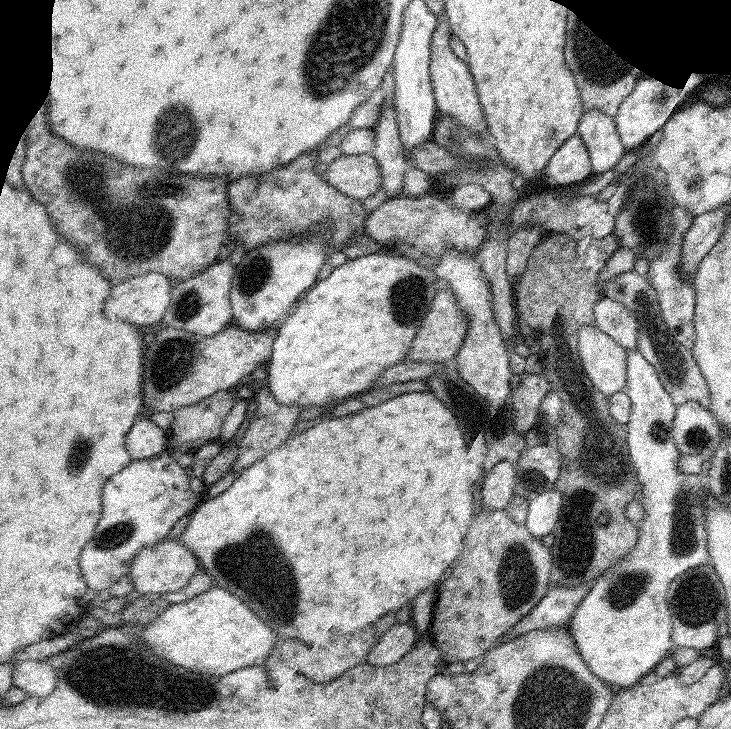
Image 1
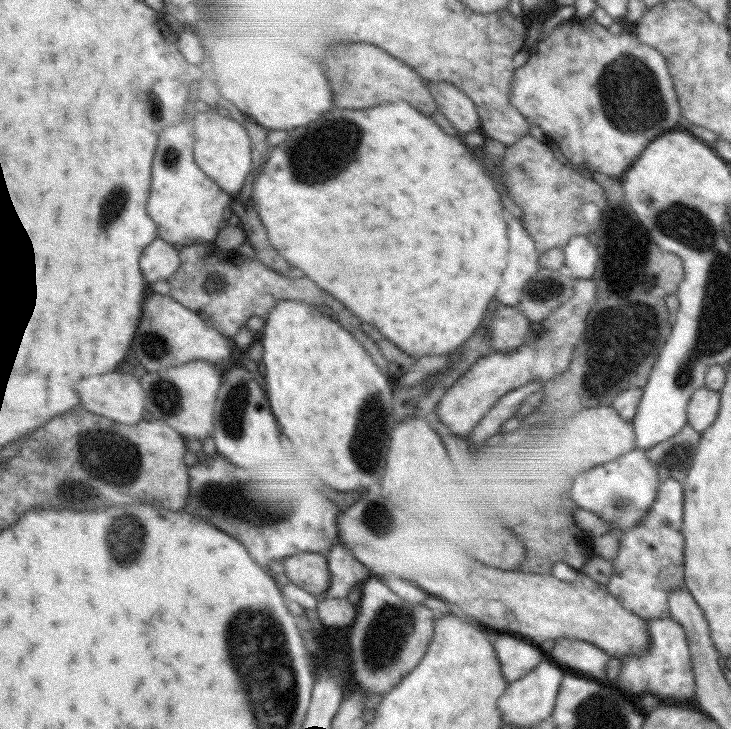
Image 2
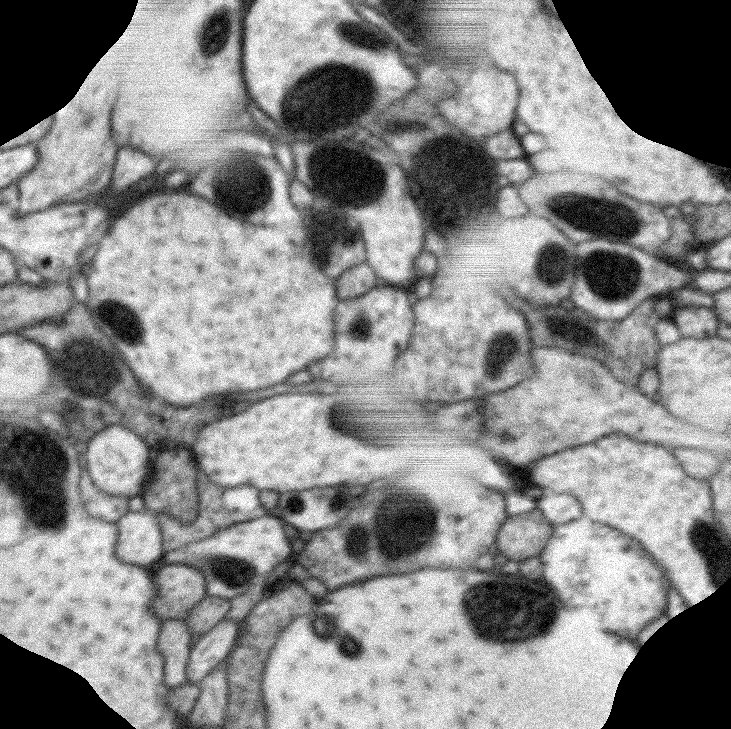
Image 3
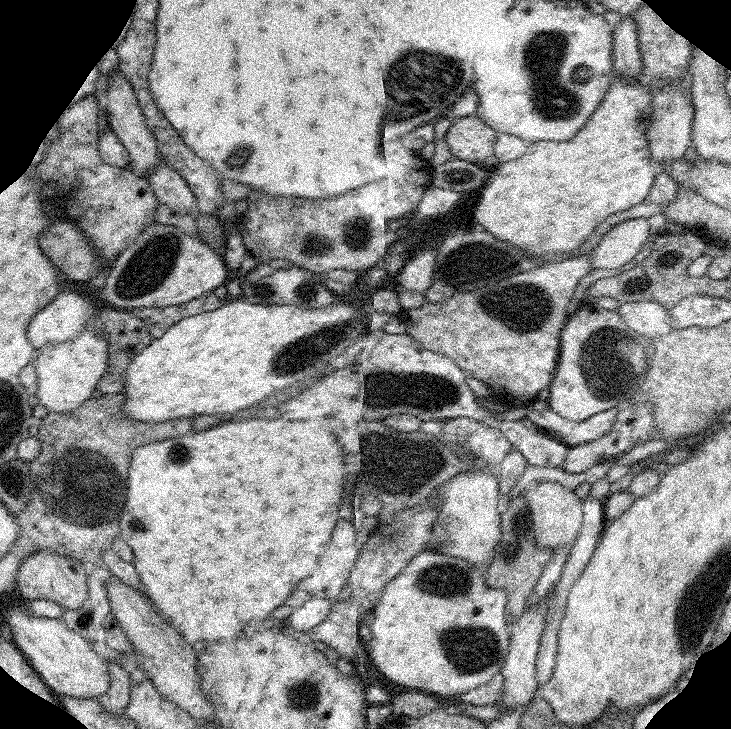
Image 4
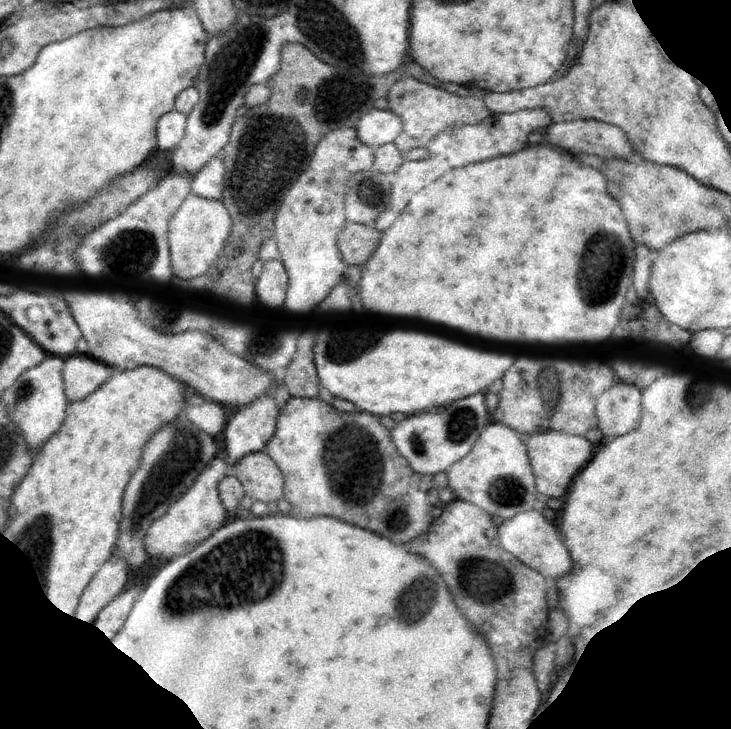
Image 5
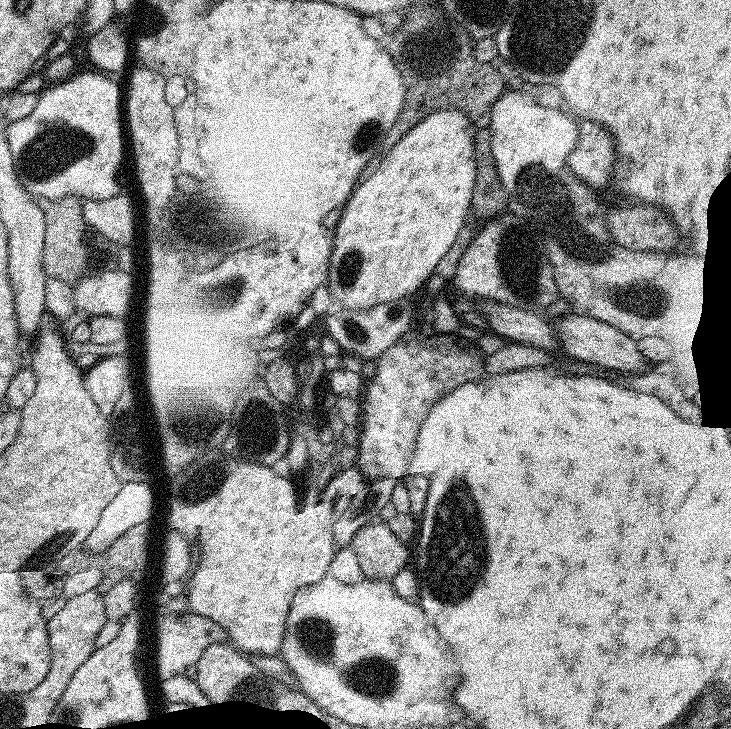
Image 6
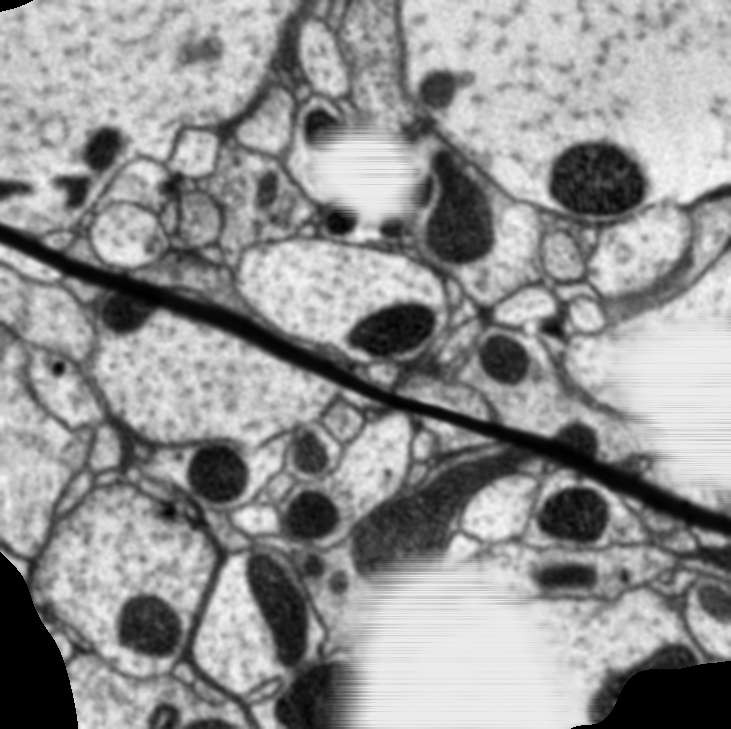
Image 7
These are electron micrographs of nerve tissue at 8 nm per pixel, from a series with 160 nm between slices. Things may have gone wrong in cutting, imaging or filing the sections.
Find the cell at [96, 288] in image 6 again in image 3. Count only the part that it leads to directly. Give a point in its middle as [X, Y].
[485, 109]

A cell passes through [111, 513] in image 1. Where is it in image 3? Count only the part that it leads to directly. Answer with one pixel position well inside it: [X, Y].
[113, 509]

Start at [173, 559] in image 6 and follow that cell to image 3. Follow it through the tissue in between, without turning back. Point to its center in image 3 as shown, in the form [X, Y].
[573, 400]

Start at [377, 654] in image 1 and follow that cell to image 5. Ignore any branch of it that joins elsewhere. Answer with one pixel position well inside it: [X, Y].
[576, 137]

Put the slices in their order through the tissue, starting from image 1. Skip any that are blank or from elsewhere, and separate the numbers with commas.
1, 2, 5, 7, 3, 4, 6

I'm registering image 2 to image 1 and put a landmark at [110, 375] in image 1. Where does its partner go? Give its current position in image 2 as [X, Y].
[107, 325]

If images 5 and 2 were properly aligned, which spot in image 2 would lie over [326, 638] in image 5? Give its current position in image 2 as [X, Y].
[164, 606]

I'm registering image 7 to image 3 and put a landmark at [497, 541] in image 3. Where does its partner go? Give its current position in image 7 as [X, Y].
[548, 255]

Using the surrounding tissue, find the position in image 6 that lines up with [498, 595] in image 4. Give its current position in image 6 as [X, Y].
[74, 204]

